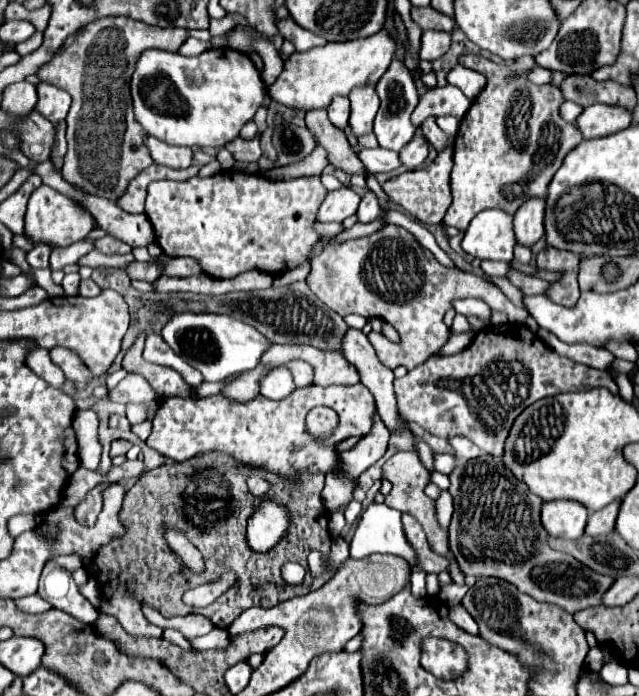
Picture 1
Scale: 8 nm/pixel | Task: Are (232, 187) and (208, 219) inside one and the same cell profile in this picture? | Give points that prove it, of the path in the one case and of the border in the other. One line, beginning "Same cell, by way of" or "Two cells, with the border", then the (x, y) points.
Same cell, by way of (223, 207)

